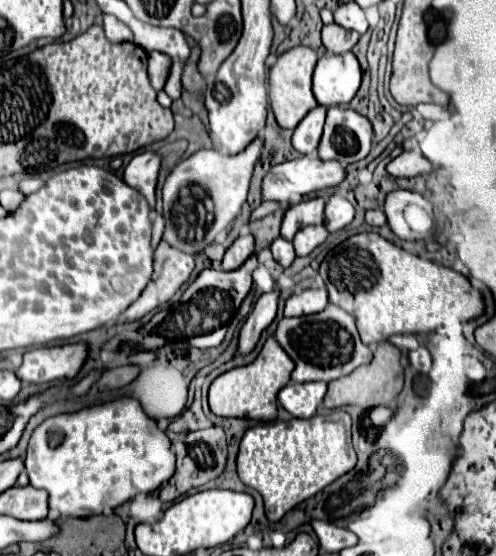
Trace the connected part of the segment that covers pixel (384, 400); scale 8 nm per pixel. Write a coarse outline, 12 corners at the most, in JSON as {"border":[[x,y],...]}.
{"border":[[400,350],[328,384],[326,408],[388,406],[404,386]]}

